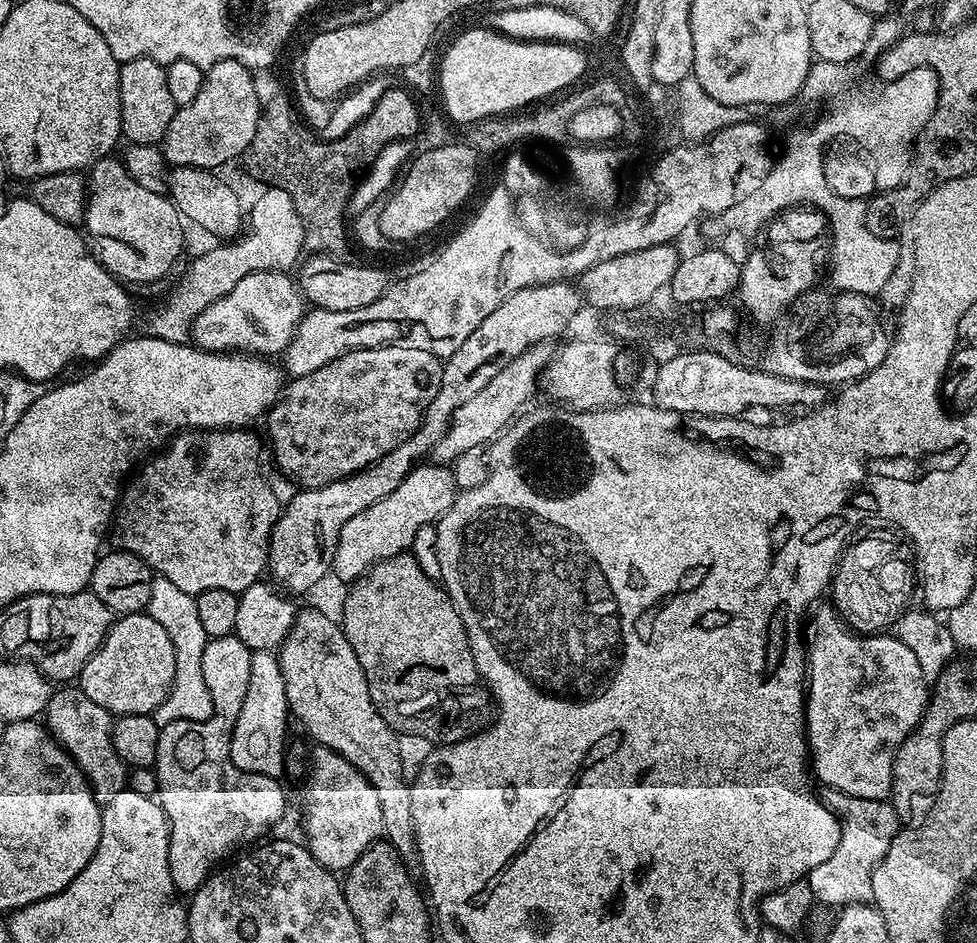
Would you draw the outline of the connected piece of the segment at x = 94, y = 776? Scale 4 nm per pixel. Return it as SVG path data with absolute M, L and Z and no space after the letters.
M64 686L53 691L46 709L46 727L52 733L92 785L97 797L107 798L120 791L126 784L126 765L112 745L113 713L106 711L98 702L90 702L78 686Z

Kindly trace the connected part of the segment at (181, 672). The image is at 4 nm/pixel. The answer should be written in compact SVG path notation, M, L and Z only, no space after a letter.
M156 576L150 586L150 602L146 609L146 615L154 618L154 622L162 625L162 630L166 630L166 634L170 634L170 642L174 642L174 682L170 694L162 702L162 706L158 706L154 713L154 719L157 724L164 725L166 723L175 722L178 719L206 720L212 716L212 704L210 690L206 688L206 681L202 676L202 654L206 648L210 637L206 634L206 630L202 626L202 621L198 619L198 608L196 606L196 597L186 594L186 590L178 590L178 586L174 586L174 582L170 582L164 576Z

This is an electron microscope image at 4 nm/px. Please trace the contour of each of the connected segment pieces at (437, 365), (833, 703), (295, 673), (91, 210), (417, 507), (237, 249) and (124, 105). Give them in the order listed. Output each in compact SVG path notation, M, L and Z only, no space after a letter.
M408 342L383 344L380 348L359 348L353 352L342 354L338 358L334 358L334 362L326 362L326 366L318 366L318 370L310 370L310 374L291 377L287 381L280 399L266 413L269 440L267 440L267 443L270 445L271 455L273 452L277 464L280 466L279 471L287 476L293 484L299 486L301 489L305 489L326 486L330 482L341 480L350 474L360 472L364 468L369 468L372 464L377 464L386 454L390 454L390 450L394 450L394 446L398 446L402 442L409 440L417 428L424 423L424 411L430 406L434 394L438 394L441 378L441 357L435 356L433 352L428 351L427 347L424 346L411 348Z
M835 607L824 608L816 616L812 624L812 633L809 631L806 636L806 707L804 710L804 722L808 738L808 750L810 753L810 768L822 783L832 792L840 792L844 796L854 798L870 798L871 800L888 800L892 795L892 767L898 746L916 731L921 718L924 717L924 710L928 707L930 695L929 681L925 680L922 669L914 656L913 650L906 646L895 635L888 634L861 634L853 630L842 619Z
M312 607L297 611L296 620L282 644L278 648L280 669L284 675L288 710L293 717L300 719L300 724L316 739L321 748L329 748L338 753L346 762L350 762L378 790L378 802L382 802L383 835L389 844L398 850L408 871L420 872L420 855L418 842L414 834L414 802L412 801L412 784L404 777L404 760L400 757L400 744L396 732L383 720L377 701L371 696L366 682L366 674L354 654L352 641L346 638L343 627L329 620L325 614Z
M112 159L98 160L91 165L92 180L90 176L86 184L82 228L96 239L94 255L110 275L128 286L152 284L175 266L184 248L185 225L180 211L167 195L159 196L138 186L123 163Z
M428 463L417 464L394 494L386 494L386 498L374 502L374 506L366 506L362 514L354 514L354 518L342 526L342 534L338 534L338 546L334 550L332 574L351 582L379 560L407 553L416 541L418 530L427 524L435 525L446 510L450 510L458 495L456 473L443 463Z
M268 188L257 198L256 205L252 208L248 233L242 236L235 242L221 243L224 244L221 248L212 248L209 252L202 253L185 270L180 285L172 292L172 297L161 308L156 308L149 314L147 335L175 344L185 343L191 337L192 324L198 314L202 314L206 306L218 302L218 298L230 294L230 290L234 290L234 286L238 286L238 282L242 282L246 274L291 269L291 264L295 265L301 259L300 252L305 251L302 218L298 218L298 210L294 210L290 194L286 194L281 188Z
M148 56L123 61L120 65L120 131L128 144L159 145L177 107L166 83L166 67Z

